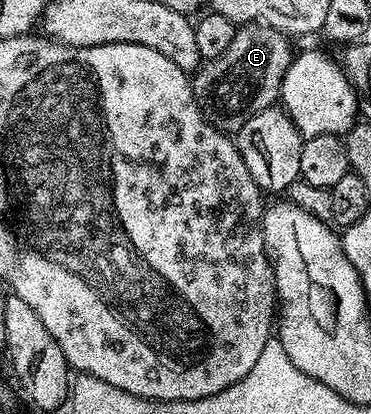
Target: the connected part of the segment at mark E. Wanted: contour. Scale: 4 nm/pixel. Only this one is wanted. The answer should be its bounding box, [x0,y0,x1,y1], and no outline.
[192,23,295,133]

